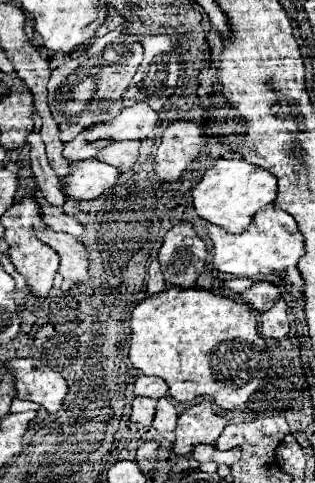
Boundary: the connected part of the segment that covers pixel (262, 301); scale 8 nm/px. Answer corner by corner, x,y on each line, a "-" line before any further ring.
254,282
252,288
240,294
240,298
258,312
266,312
280,298
280,290
270,282

